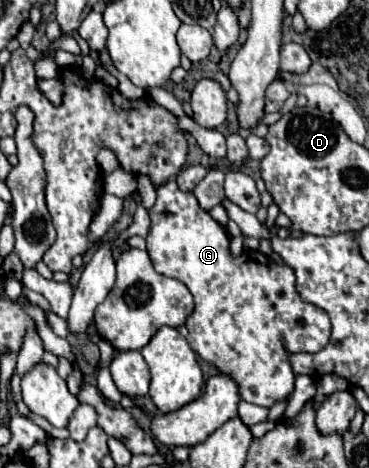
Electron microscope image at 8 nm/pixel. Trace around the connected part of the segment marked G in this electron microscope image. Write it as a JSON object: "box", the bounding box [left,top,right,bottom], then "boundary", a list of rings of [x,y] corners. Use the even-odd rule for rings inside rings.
{"box":[146,179,330,407],"boundary":[[[174,179],[156,187],[156,203],[150,209],[150,233],[146,237],[148,255],[154,269],[166,277],[182,281],[194,295],[196,309],[186,321],[188,345],[206,363],[214,365],[222,375],[228,375],[240,389],[240,397],[248,403],[272,407],[274,401],[286,399],[294,391],[294,373],[290,365],[292,353],[314,353],[330,341],[330,319],[328,315],[304,303],[296,291],[296,275],[288,265],[270,261],[260,251],[244,251],[242,255],[230,253],[230,237],[226,229],[204,211],[196,197],[188,191],[180,191]]]}

